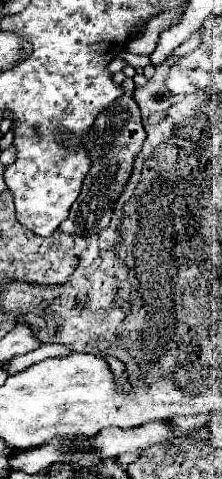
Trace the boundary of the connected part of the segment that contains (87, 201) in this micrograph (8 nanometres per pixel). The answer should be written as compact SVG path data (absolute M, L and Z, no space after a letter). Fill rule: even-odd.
M127 77L121 83L121 89L123 89L123 95L117 97L107 109L103 109L97 115L97 119L89 131L89 137L87 137L87 133L85 135L69 135L69 133L65 135L63 133L63 137L59 139L63 147L85 149L87 155L91 157L91 169L85 175L81 193L75 199L75 205L71 205L69 217L59 225L59 229L67 235L99 233L109 227L111 217L113 217L113 205L119 199L119 195L123 193L123 189L131 177L135 157L137 157L139 149L143 147L145 129L141 125L139 105L133 99L133 89L135 89L133 79Z

